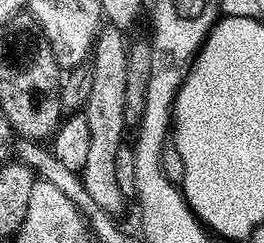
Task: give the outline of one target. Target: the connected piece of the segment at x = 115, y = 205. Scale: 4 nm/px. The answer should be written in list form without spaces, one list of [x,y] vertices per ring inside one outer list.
[[[111,25],[105,26],[97,36],[96,46],[90,59],[90,74],[92,77],[90,97],[82,108],[86,121],[90,121],[90,150],[86,156],[86,165],[82,172],[86,193],[90,193],[90,198],[113,217],[119,217],[124,211],[124,205],[126,205],[126,199],[122,195],[121,187],[117,182],[117,170],[115,168],[118,149],[126,139],[124,137],[124,130],[126,130],[124,106],[126,105],[126,69],[128,68],[129,44],[124,43],[124,37],[126,35],[123,30]]]

